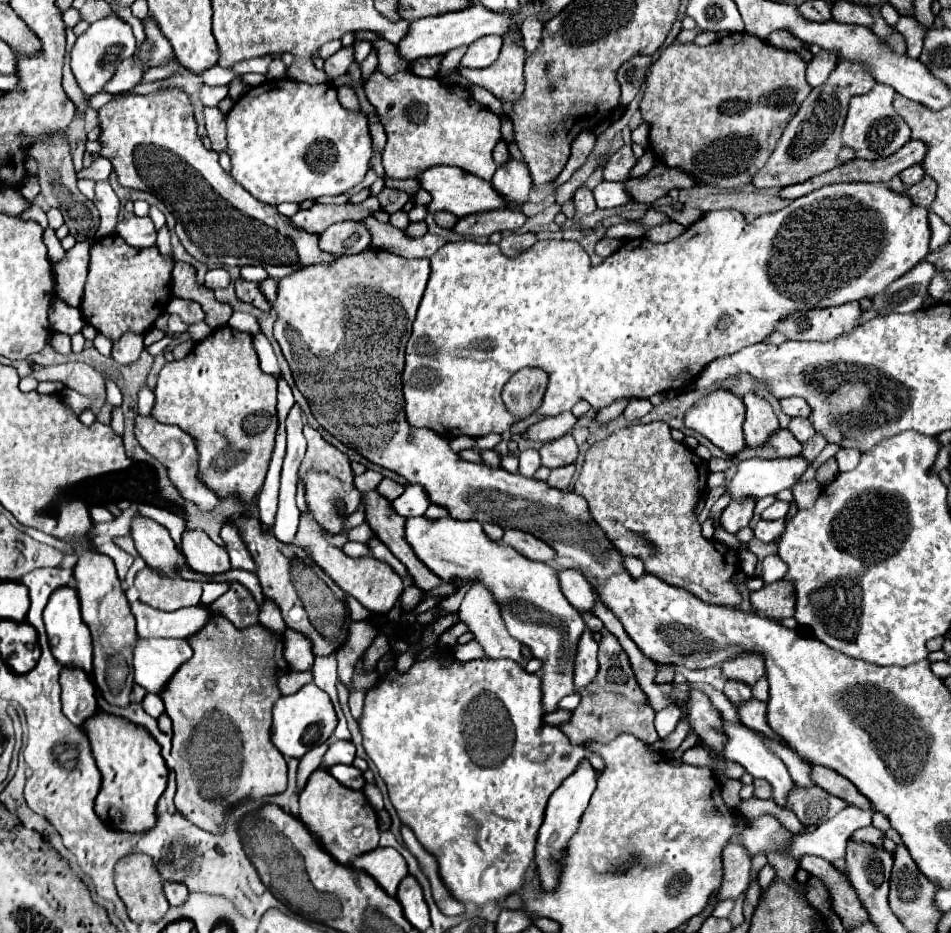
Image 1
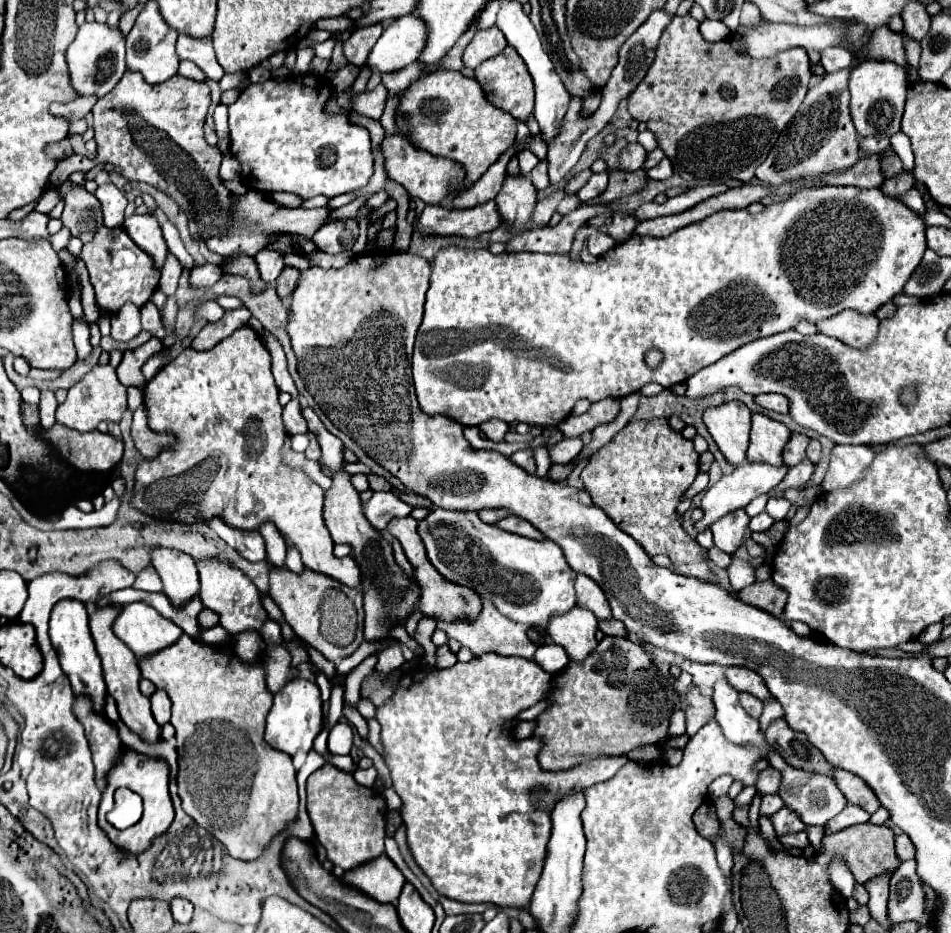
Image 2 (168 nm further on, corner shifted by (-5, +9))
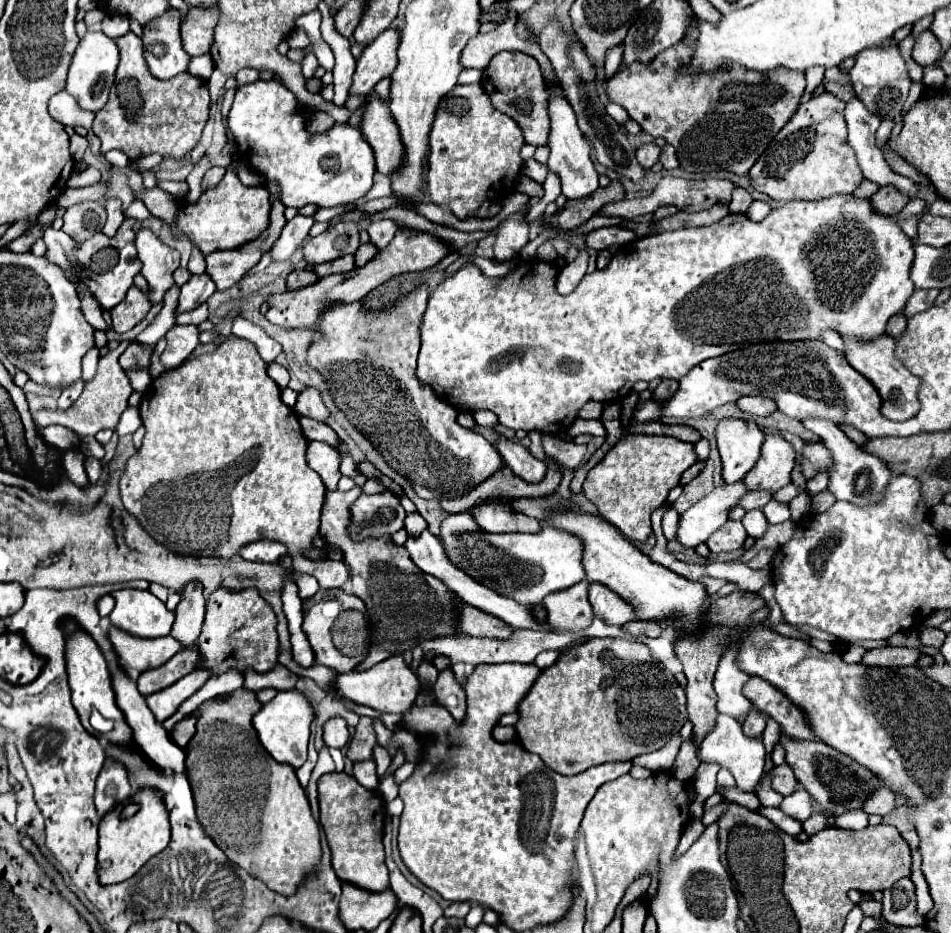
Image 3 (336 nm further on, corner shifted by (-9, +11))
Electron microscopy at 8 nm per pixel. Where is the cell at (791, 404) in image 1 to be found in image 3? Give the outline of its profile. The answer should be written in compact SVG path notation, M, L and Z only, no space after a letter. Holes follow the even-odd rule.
M741 397L737 401L737 407L745 413L751 413L751 415L759 415L759 417L767 417L771 415L773 411L777 411L775 403L771 399L765 399L765 397Z

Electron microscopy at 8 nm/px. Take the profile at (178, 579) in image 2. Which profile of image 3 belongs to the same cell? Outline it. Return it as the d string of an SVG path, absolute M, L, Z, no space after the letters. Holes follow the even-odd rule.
M191 583L191 587L185 587L185 591L181 593L181 603L177 605L175 623L169 635L177 639L181 647L193 647L197 643L203 617L205 617L203 589Z

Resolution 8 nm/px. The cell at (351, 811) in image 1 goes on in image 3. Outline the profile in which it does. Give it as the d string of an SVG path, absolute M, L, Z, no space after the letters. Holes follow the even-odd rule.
M329 773L319 779L319 807L321 825L331 847L333 869L337 877L367 891L387 891L389 871L385 867L385 851L381 843L387 811L381 795L375 791L367 791L345 773Z

